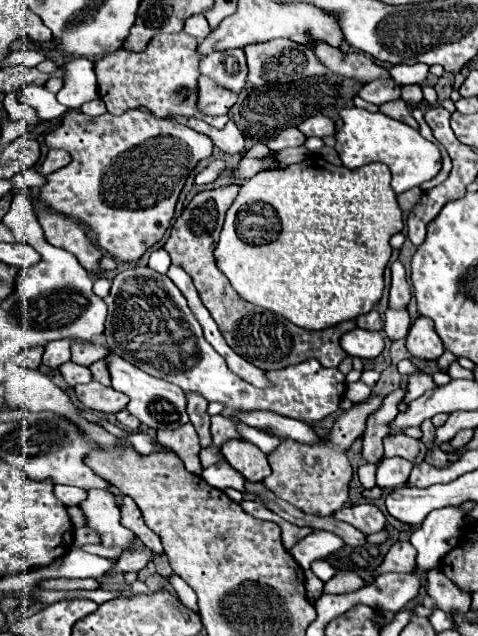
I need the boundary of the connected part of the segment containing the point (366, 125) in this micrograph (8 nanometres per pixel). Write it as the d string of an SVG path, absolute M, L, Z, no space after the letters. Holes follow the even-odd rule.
M343 108L339 112L341 120L343 120L343 128L337 132L337 152L343 160L343 164L347 168L359 168L359 166L365 166L367 162L383 162L389 166L391 170L391 188L395 194L401 194L401 192L407 192L415 186L421 186L423 182L431 180L439 170L441 170L441 154L437 150L437 146L429 140L425 140L419 130L399 122L399 120L393 120L393 118L387 118L385 114L377 112L367 112L363 108ZM339 136L341 140L345 138L355 138L353 144L343 144L339 142Z

